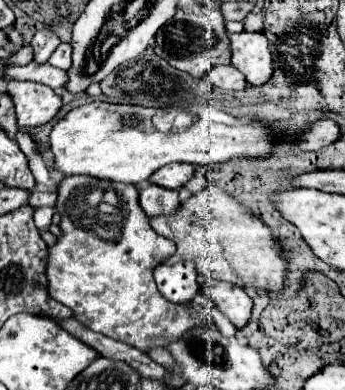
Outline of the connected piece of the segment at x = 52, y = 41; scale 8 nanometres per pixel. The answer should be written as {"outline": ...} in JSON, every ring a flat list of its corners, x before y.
{"outline":[[40,29,32,39,34,61,36,63,46,63,50,59,50,55,56,51,58,45,60,45,60,39,52,29]]}

